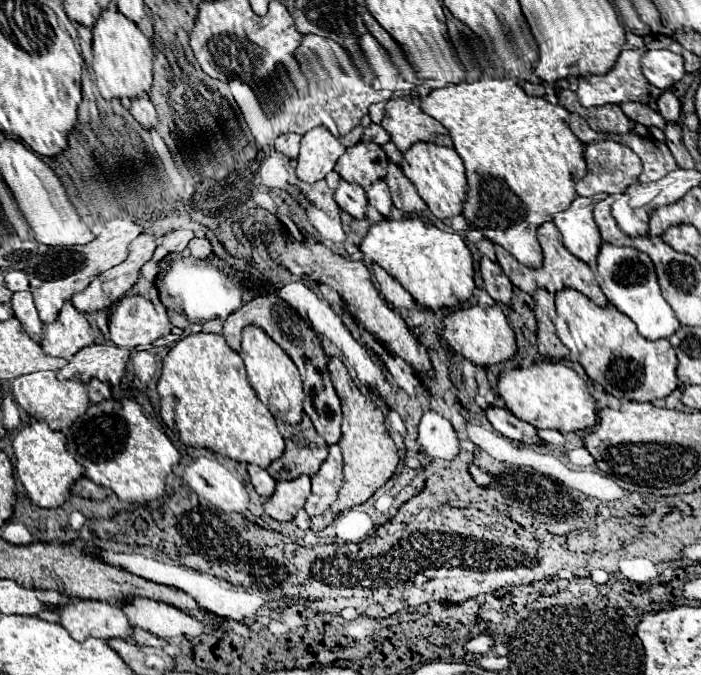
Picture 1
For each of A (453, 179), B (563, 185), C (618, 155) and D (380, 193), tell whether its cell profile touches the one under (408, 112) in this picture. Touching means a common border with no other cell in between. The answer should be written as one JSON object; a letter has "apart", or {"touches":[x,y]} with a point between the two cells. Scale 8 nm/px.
{"A":{"touches":[427,141]},"B":{"touches":[437,121]},"C":"apart","D":"apart"}

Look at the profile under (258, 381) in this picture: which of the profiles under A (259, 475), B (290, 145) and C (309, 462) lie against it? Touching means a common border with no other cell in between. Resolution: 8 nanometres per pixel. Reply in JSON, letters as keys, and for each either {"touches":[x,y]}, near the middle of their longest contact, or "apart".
{"A":"apart","B":"apart","C":{"touches":[290,423]}}

